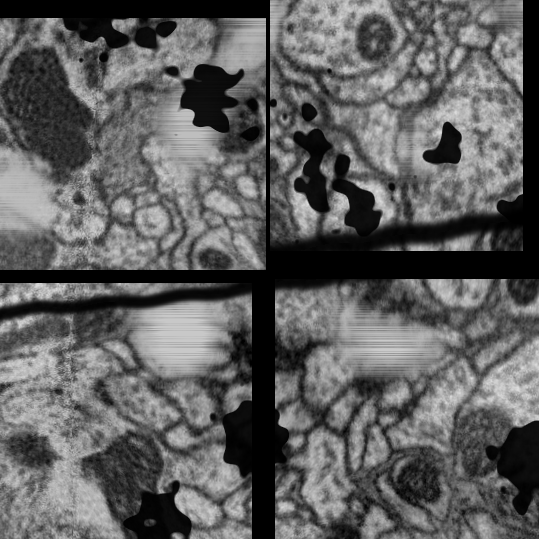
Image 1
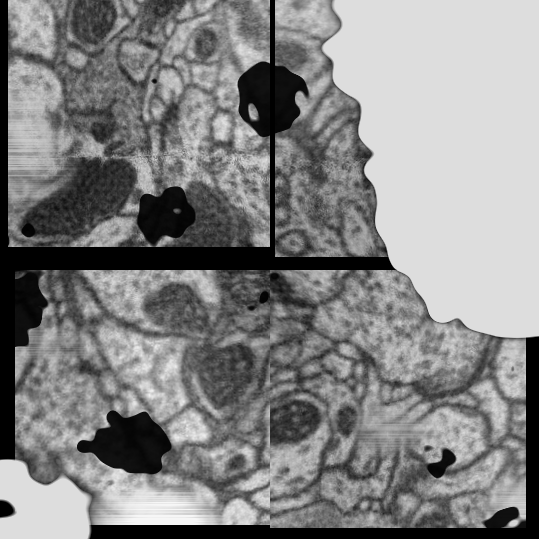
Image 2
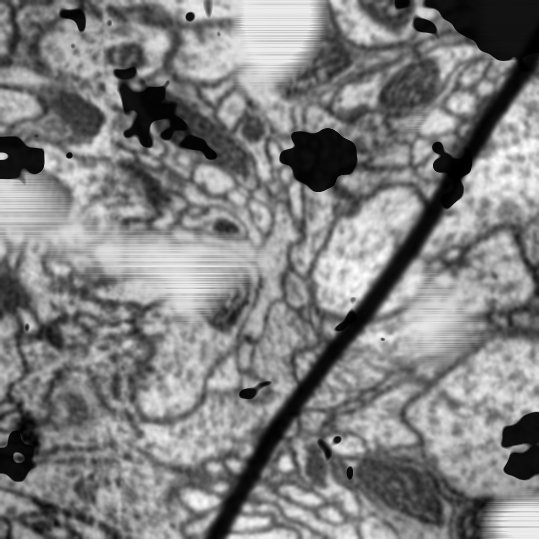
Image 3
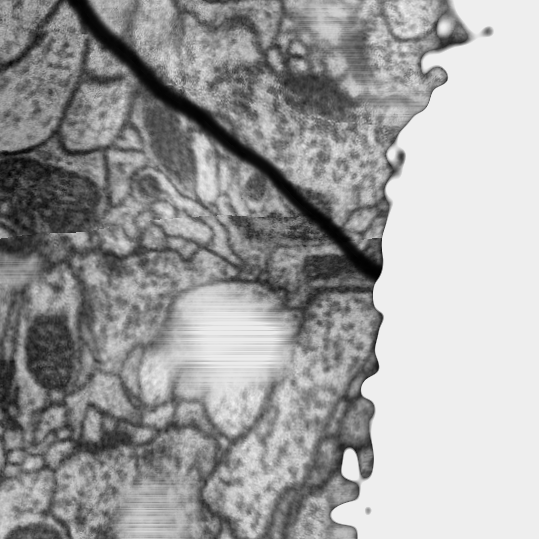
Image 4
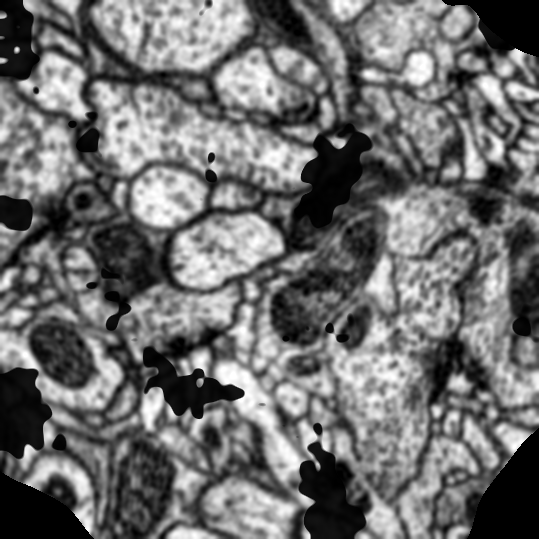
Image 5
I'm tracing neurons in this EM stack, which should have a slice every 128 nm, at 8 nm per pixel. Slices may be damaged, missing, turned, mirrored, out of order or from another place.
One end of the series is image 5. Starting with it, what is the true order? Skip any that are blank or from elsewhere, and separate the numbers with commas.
5, 4, 3, 2, 1

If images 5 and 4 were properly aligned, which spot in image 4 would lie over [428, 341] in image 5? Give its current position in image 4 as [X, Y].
[331, 113]

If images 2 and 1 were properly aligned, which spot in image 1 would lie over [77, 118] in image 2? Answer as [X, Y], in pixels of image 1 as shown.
[134, 109]

